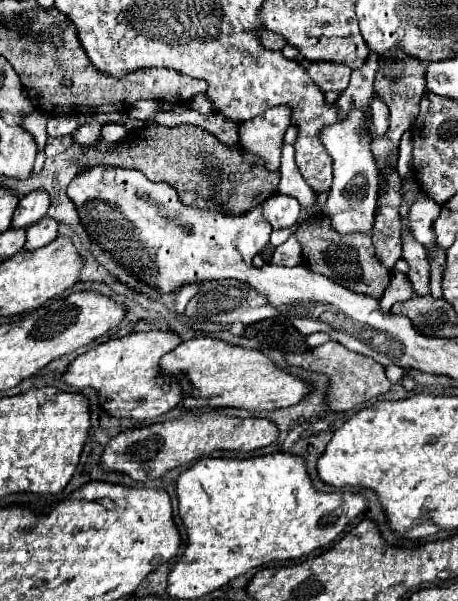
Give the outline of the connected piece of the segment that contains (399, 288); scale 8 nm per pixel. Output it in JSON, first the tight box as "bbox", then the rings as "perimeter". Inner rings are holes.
{"bbox":[382,271,412,313],"perimeter":[[[392,271],[392,281],[388,285],[388,289],[384,291],[384,297],[382,297],[382,311],[388,313],[390,307],[396,303],[396,301],[404,301],[404,299],[410,299],[412,297],[412,285],[408,283],[408,277],[398,273],[398,271]]]}

